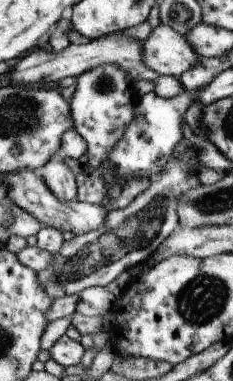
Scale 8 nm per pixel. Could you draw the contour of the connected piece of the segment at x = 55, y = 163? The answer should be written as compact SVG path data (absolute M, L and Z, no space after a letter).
M58 153L52 157L40 170L40 177L50 192L60 202L74 202L77 199L75 176L64 164L64 157Z

